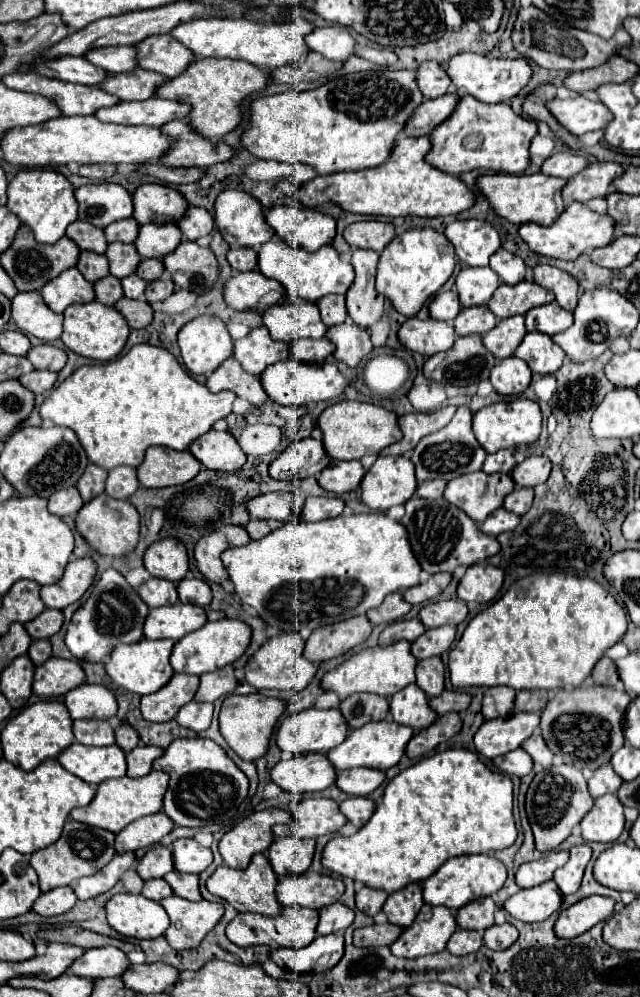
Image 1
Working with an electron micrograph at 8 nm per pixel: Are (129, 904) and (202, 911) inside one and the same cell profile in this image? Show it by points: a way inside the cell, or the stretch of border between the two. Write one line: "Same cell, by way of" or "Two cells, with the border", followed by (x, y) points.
Two cells, with the border (159, 902), (159, 904), (164, 908), (164, 911), (166, 911), (168, 917), (170, 918), (170, 924), (168, 929), (166, 929), (164, 936)

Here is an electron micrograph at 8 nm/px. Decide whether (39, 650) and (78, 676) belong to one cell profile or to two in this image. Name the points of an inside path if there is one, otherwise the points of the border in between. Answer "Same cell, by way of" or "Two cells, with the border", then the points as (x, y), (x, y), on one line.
Two cells, with the border (35, 666), (45, 663), (52, 656)

